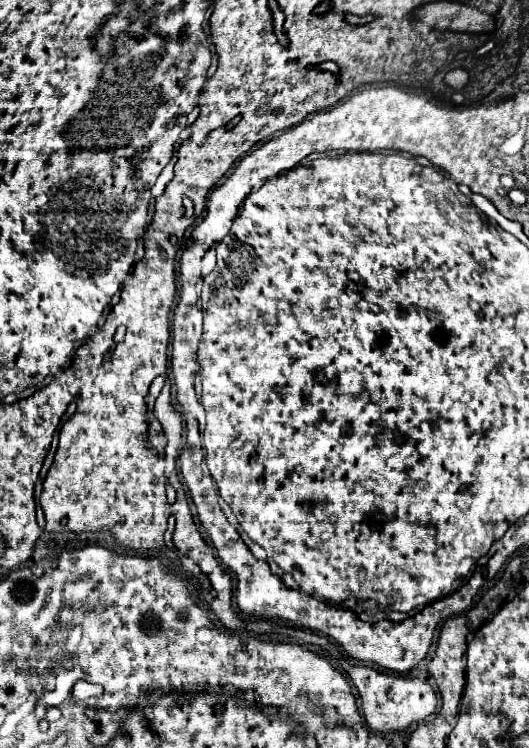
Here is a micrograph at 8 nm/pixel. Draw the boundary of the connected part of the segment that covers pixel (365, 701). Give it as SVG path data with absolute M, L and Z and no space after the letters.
M352 666L352 682L358 688L362 698L362 710L366 724L372 732L390 732L390 730L404 730L412 722L426 720L430 714L436 712L436 692L424 680L412 678L398 678L394 674L384 674L368 666Z

